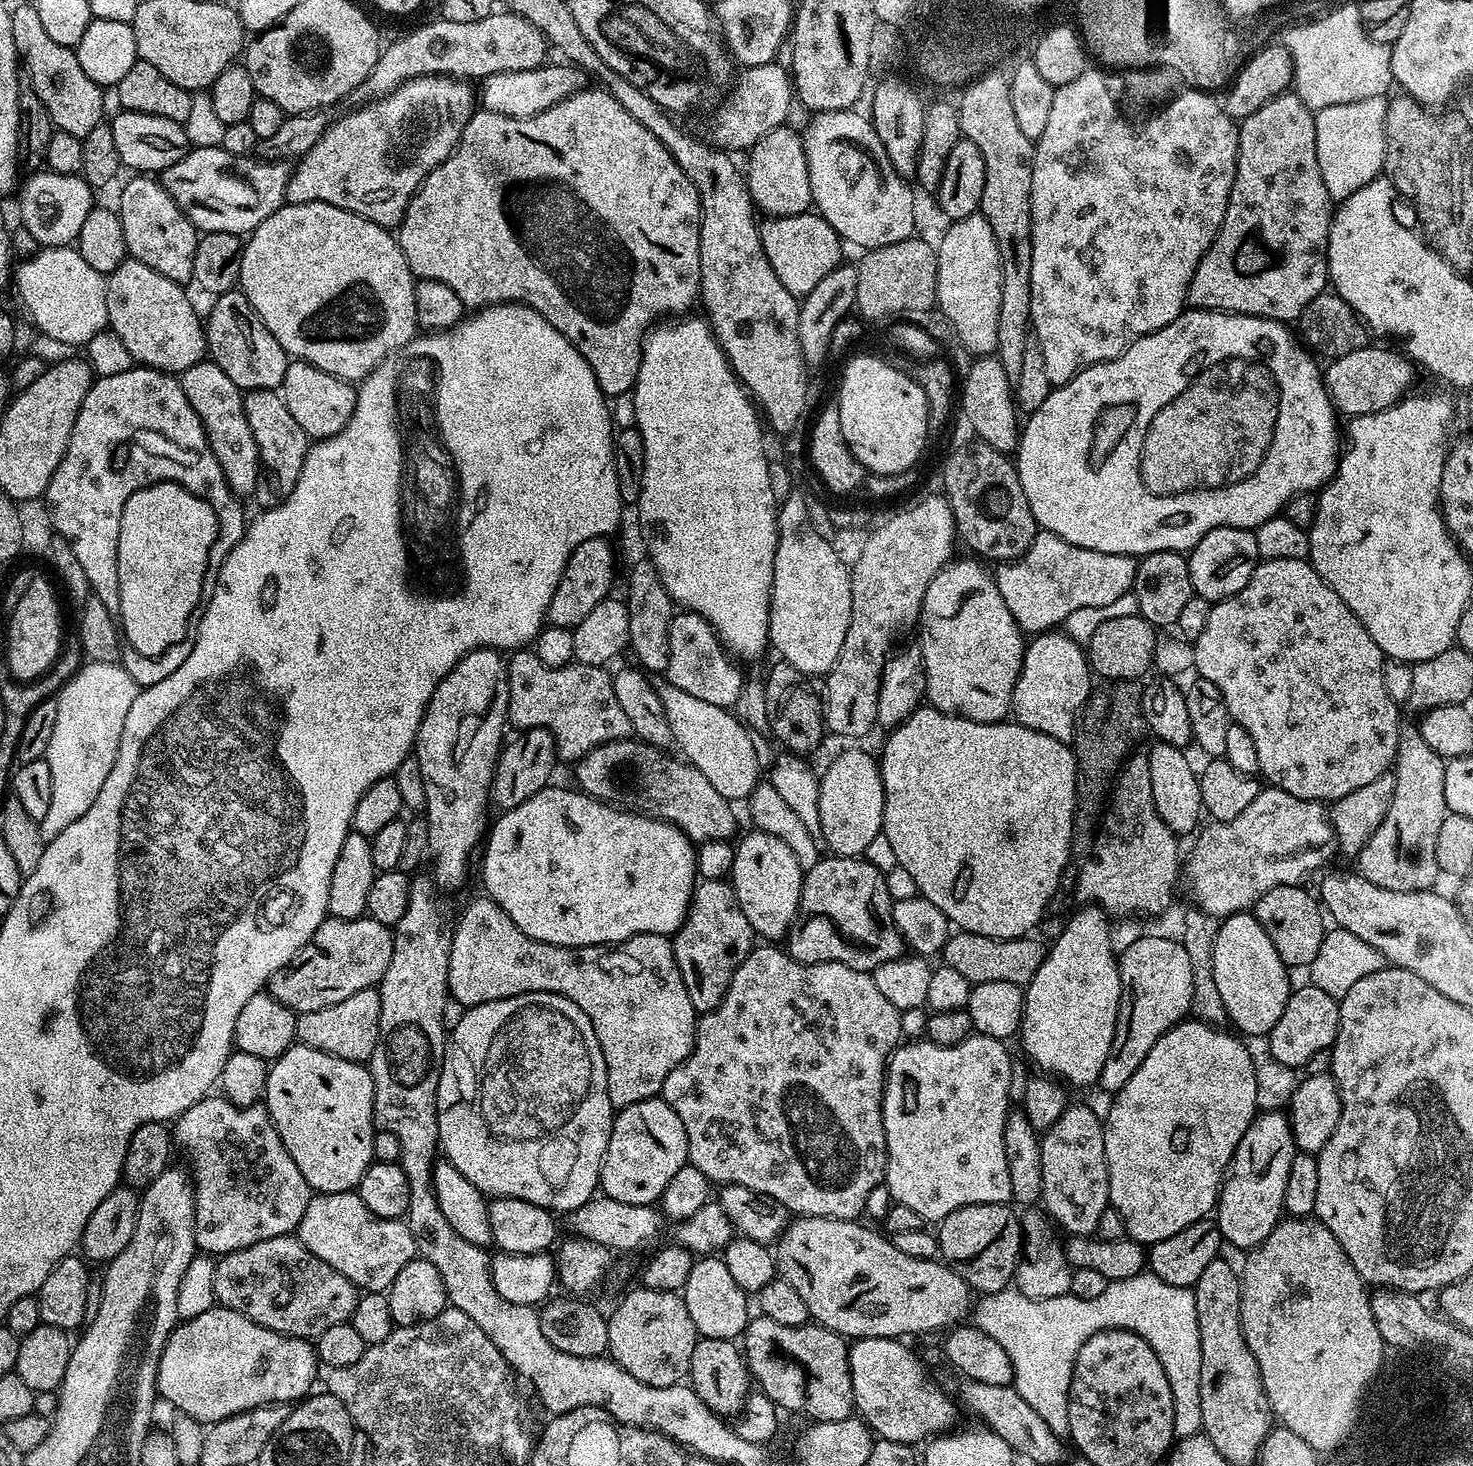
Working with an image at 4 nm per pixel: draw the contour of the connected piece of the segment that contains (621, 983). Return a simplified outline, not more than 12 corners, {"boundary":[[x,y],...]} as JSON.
{"boundary":[[487,894],[450,940],[465,1006],[527,992],[590,1018],[613,1109],[653,1099],[698,1014],[672,941],[567,948]]}

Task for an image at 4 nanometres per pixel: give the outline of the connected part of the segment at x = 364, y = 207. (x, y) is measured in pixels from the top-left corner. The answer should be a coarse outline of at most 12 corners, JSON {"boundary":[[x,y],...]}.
{"boundary":[[419,76],[333,119],[289,204],[395,229],[455,150],[471,83]]}

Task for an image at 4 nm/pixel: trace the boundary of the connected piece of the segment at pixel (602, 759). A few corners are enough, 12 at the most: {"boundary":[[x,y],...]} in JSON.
{"boundary":[[635,738],[575,761],[579,791],[697,845],[737,835],[702,771]]}

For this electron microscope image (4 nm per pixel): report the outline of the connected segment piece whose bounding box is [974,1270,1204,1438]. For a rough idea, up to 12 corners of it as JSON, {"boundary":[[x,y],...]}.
{"boundary":[[1145,1270],[1098,1298],[1005,1290],[974,1308],[1014,1387],[1068,1431],[1078,1350],[1107,1328],[1158,1354],[1180,1438],[1203,1429],[1196,1294]]}

